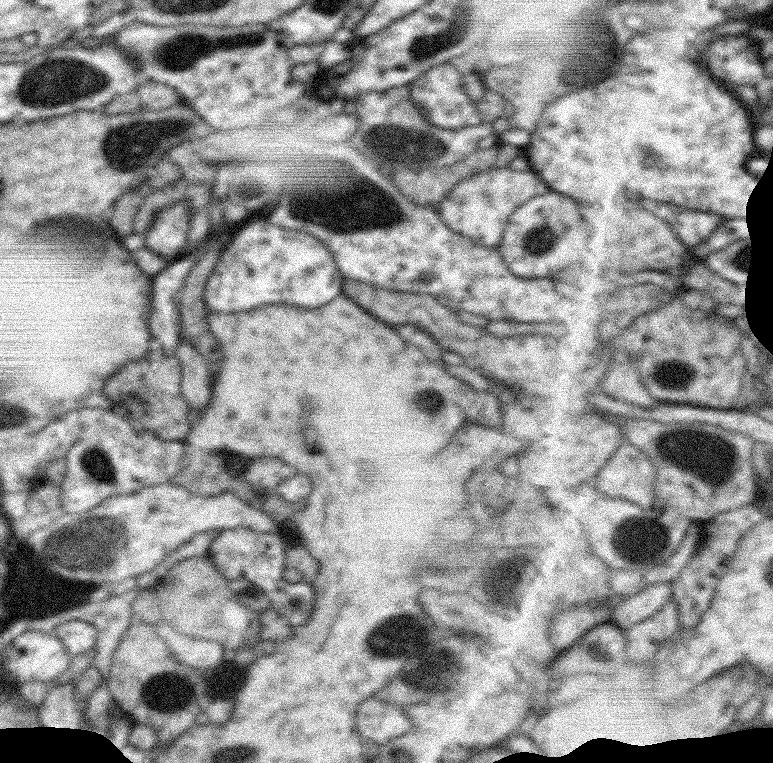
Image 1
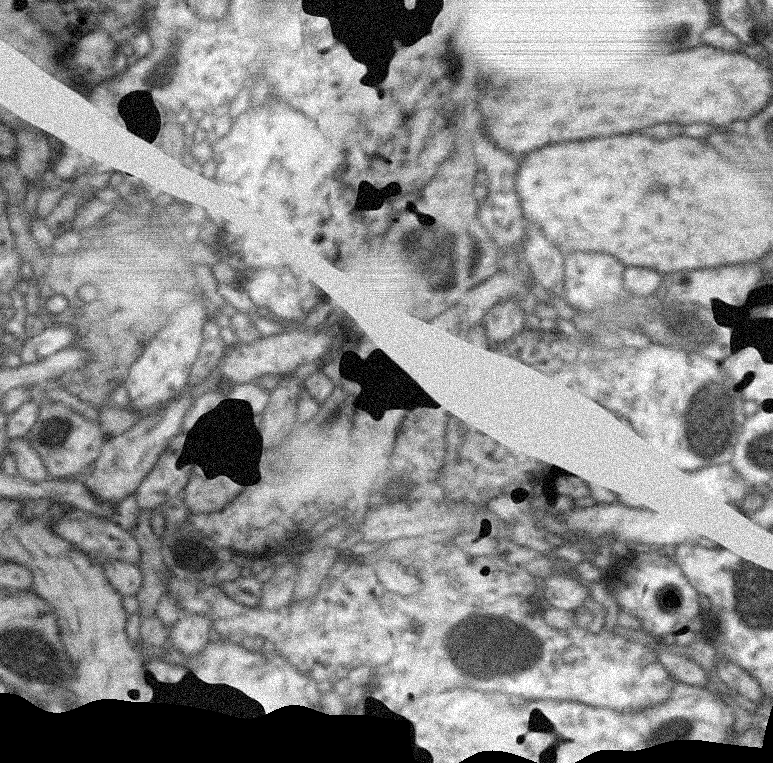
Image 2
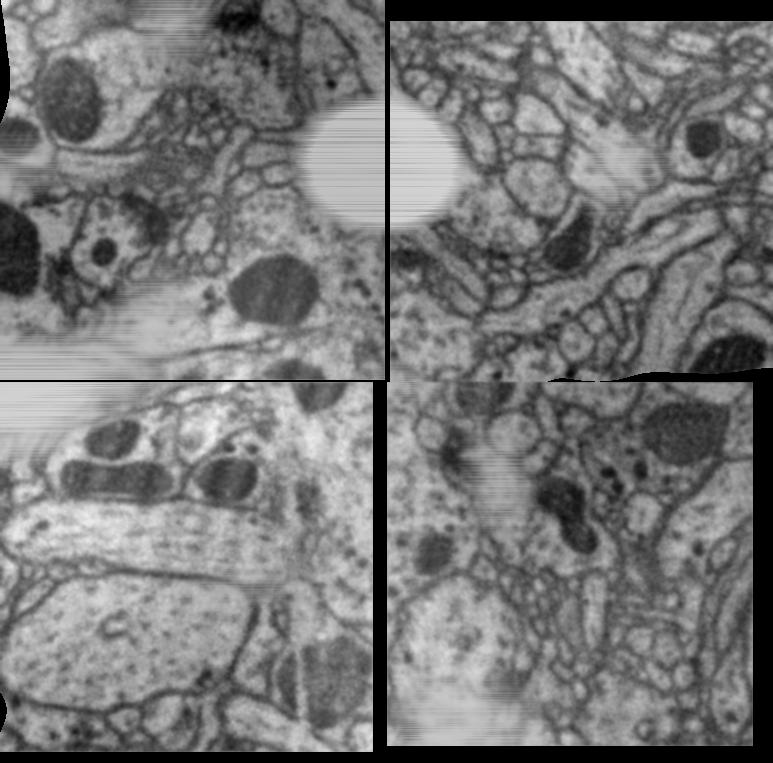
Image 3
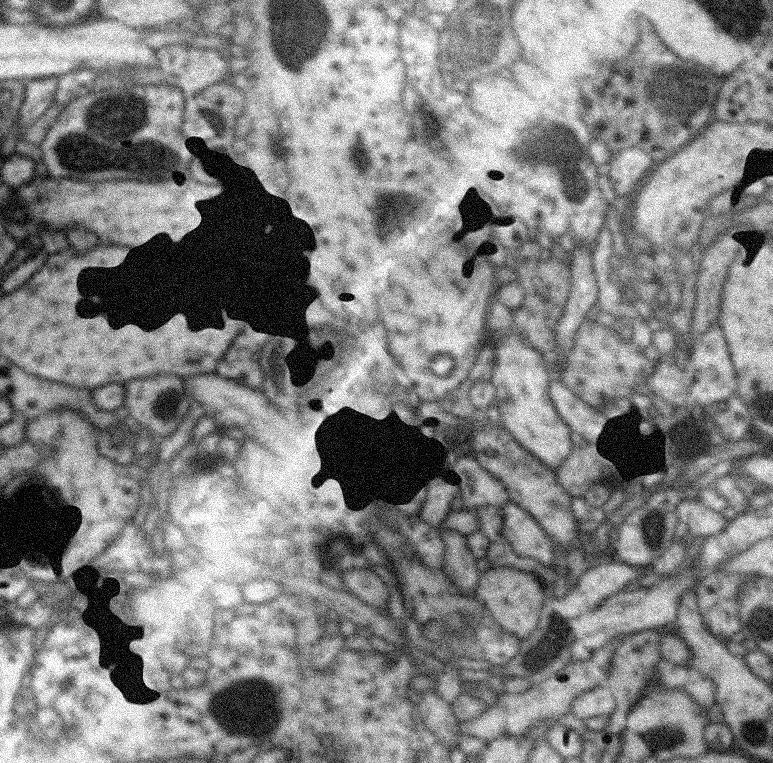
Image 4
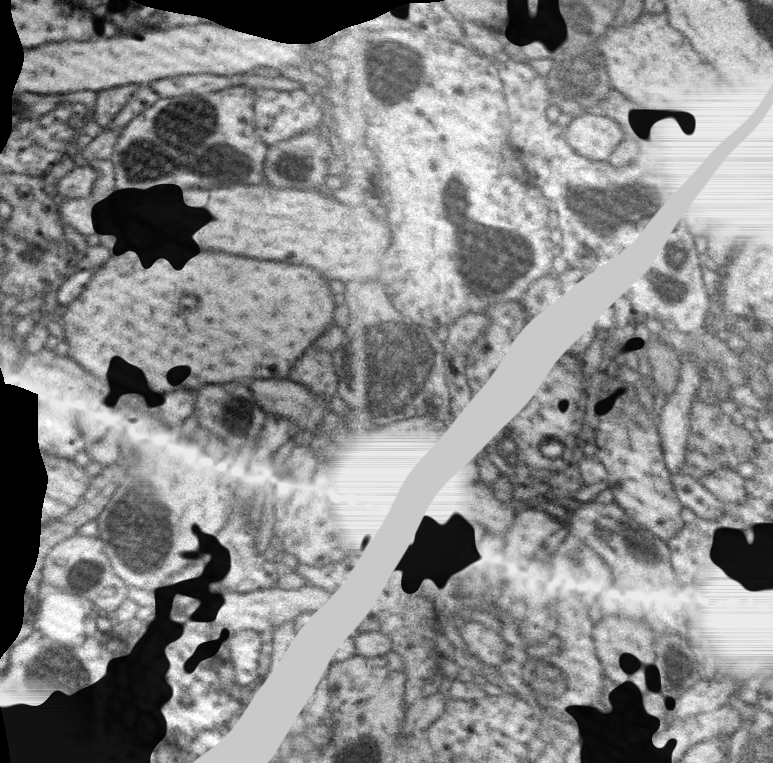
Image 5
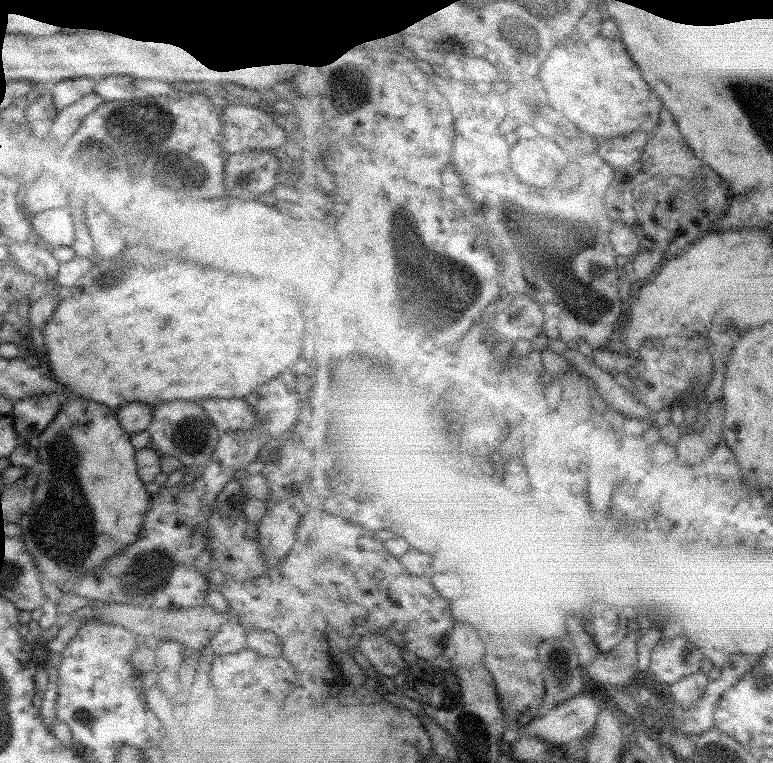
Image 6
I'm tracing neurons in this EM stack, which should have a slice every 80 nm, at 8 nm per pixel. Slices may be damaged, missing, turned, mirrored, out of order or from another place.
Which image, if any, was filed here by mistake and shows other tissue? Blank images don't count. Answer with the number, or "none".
1

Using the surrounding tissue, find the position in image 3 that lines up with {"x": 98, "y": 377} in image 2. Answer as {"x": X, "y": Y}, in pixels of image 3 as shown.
{"x": 659, "y": 84}

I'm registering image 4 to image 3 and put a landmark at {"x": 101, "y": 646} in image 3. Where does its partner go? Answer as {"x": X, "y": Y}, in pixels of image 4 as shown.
{"x": 92, "y": 323}

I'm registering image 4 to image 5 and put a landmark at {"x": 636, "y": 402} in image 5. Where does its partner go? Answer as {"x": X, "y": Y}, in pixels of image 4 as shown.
{"x": 526, "y": 320}

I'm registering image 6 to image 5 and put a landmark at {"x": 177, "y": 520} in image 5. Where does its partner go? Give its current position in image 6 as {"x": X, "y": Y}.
{"x": 101, "y": 527}

